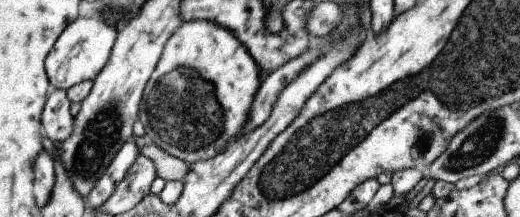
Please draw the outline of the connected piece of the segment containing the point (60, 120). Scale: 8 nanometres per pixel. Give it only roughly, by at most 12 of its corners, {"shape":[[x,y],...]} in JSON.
{"shape":[[51,89],[41,124],[51,141],[72,134],[75,117],[64,89]]}

